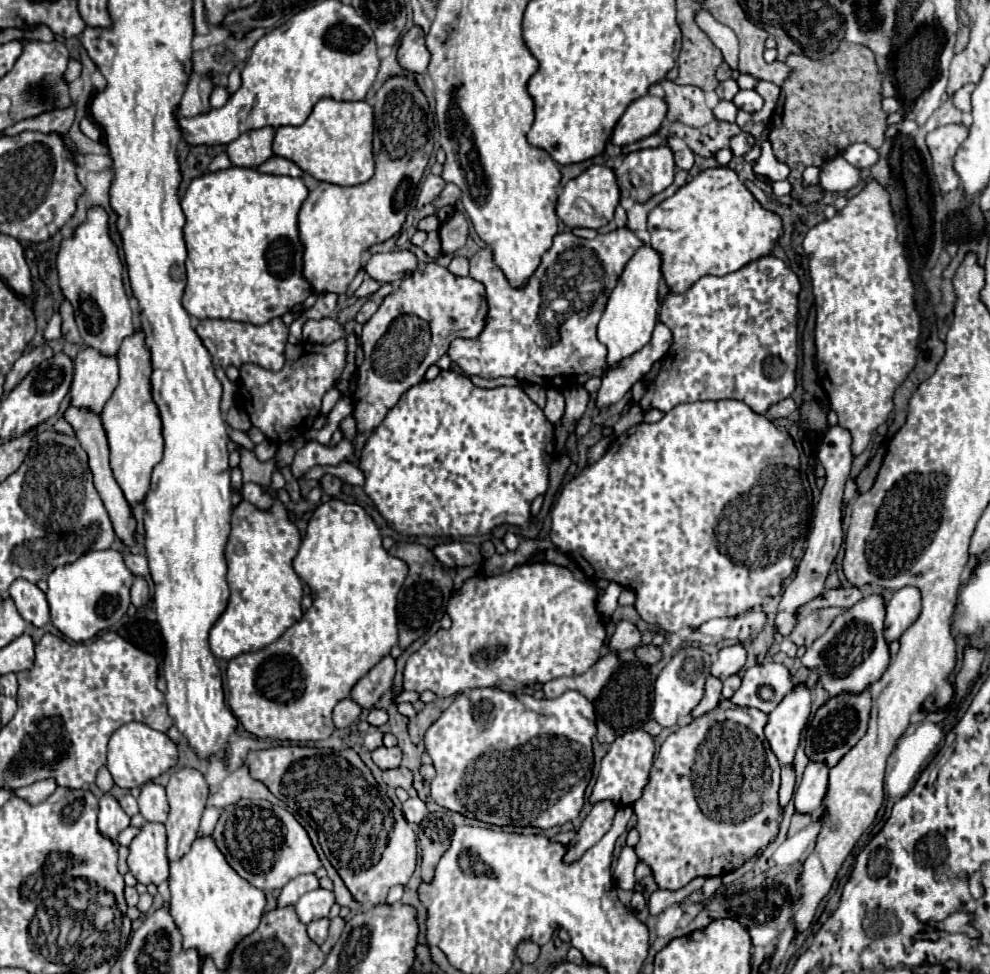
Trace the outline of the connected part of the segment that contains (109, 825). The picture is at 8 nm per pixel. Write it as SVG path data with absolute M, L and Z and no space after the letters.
M104 793L100 799L100 811L98 811L98 829L108 839L116 841L116 835L124 831L130 825L130 817L122 811L120 803L114 795Z

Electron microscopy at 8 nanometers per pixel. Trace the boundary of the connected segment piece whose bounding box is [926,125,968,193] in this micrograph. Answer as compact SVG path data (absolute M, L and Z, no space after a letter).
M944 125L928 133L926 137L926 143L934 159L934 175L938 179L942 193L958 189L960 181L956 171L952 169L952 157L966 137L968 137L968 129L964 125Z

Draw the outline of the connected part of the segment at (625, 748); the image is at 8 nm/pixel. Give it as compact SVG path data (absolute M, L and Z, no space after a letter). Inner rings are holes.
M634 729L616 737L616 741L610 745L608 753L602 759L598 779L590 795L590 803L596 805L600 801L612 801L616 807L630 807L632 803L636 803L642 797L642 791L648 783L654 751L654 739L642 729Z

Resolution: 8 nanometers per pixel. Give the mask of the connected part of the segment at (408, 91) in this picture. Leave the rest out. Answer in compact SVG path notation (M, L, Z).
M388 79L376 93L374 117L374 177L354 187L320 183L310 191L299 211L298 231L304 247L302 277L314 293L346 293L362 269L362 253L402 229L408 205L416 195L416 187L432 155L434 121L428 101L414 79Z

